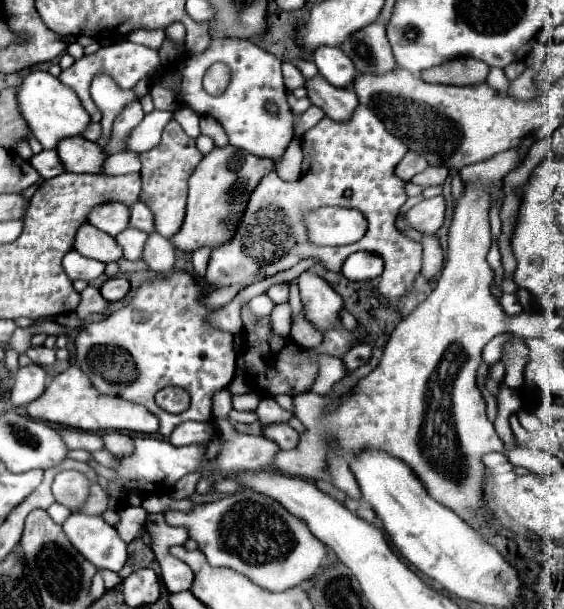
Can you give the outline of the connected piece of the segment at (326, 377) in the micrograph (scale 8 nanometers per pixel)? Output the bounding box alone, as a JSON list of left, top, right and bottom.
[311,355,349,395]

